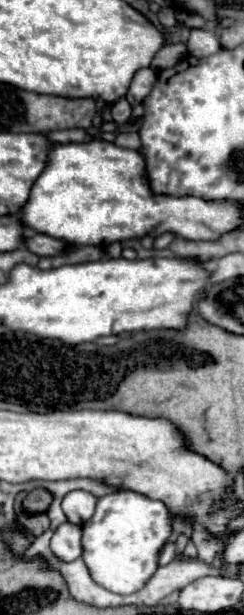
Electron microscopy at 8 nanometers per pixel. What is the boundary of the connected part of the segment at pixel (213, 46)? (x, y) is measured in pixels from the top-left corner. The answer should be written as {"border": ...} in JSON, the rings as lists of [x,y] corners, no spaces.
{"border":[[[190,29],[188,51],[194,57],[210,57],[220,49],[220,41],[212,31],[206,29]]]}

